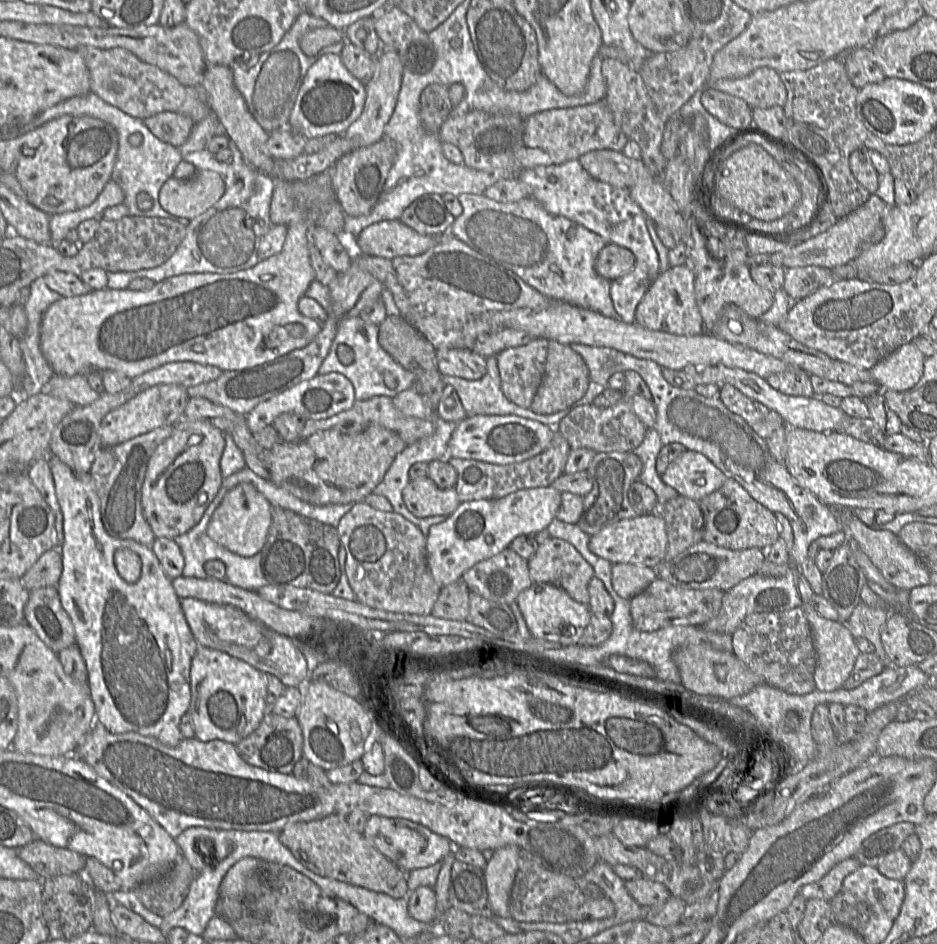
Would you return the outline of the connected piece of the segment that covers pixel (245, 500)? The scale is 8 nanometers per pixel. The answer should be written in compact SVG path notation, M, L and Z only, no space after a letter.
M241 483L230 490L214 512L207 528L208 536L231 552L251 557L262 551L272 521L272 505L254 485Z

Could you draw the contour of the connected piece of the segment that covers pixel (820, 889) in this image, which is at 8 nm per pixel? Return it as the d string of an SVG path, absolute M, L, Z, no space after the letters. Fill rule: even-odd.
M855 856L847 858L835 865L821 879L802 886L800 893L806 900L820 898L830 902L839 892L846 876L857 870L860 866L861 864Z

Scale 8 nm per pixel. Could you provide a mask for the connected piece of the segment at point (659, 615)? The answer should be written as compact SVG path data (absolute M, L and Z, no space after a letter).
M657 577L630 600L632 624L643 632L653 632L670 626L702 626L720 611L724 592L718 589L679 588Z

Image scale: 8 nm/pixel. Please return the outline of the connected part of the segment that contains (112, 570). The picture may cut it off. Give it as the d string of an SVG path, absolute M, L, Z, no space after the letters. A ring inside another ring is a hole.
M49 453L47 457L63 514L64 535L60 549L63 570L56 588L61 604L73 623L76 644L86 663L96 721L112 733L135 732L174 747L183 739L179 724L182 716L189 712L190 670L200 647L184 615L181 599L151 546L132 539L117 539L106 532L101 520L100 500L89 474L76 475L57 457ZM119 549L130 549L141 558L141 575L134 583L127 583L116 569L114 554Z

